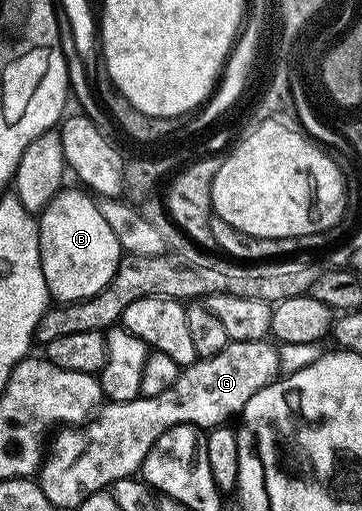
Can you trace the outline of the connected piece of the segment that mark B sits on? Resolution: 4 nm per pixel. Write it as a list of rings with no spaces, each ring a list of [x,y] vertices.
[[[64,187],[37,218],[44,283],[48,283],[51,298],[64,305],[104,291],[124,256],[120,239],[116,239],[116,231],[112,231],[112,223],[104,219],[101,204],[85,188],[77,188]]]

